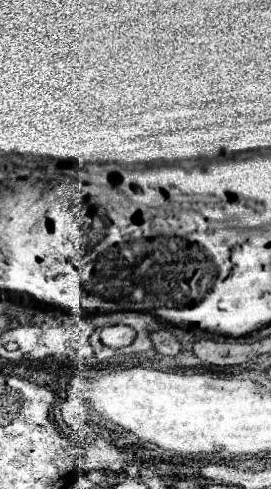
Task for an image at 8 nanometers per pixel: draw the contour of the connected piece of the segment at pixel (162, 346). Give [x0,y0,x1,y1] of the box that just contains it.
[151,330,181,356]

